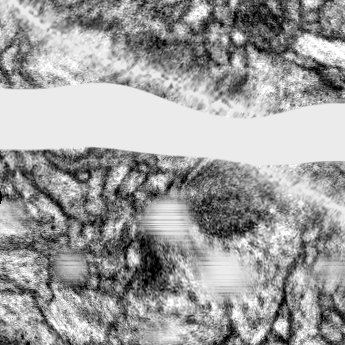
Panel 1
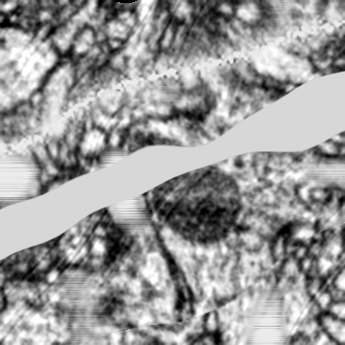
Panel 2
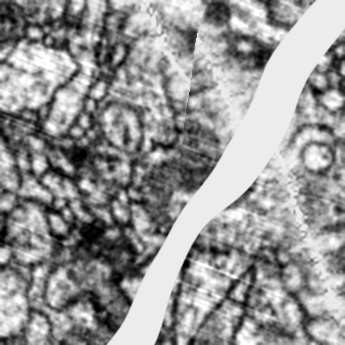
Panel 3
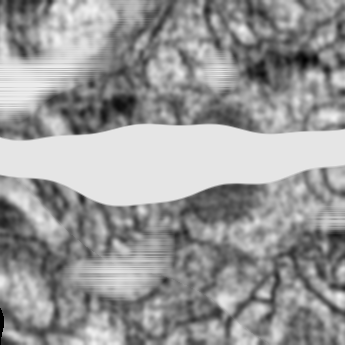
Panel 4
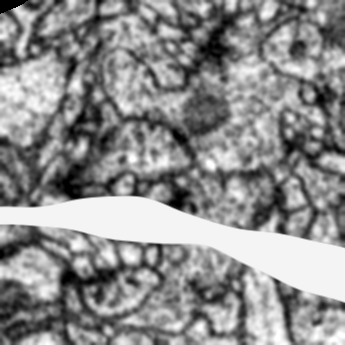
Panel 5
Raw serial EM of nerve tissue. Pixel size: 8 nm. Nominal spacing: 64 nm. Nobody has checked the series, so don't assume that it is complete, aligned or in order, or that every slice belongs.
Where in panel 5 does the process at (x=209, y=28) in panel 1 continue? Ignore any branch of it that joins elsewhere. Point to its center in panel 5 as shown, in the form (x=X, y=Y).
(x=172, y=33)

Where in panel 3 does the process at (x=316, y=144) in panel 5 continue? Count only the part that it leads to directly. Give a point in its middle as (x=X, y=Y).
(x=292, y=276)

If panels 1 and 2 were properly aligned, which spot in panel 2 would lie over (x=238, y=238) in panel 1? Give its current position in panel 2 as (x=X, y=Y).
(x=212, y=247)

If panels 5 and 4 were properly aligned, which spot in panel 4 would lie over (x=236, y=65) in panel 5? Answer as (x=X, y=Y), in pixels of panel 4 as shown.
(x=282, y=109)

